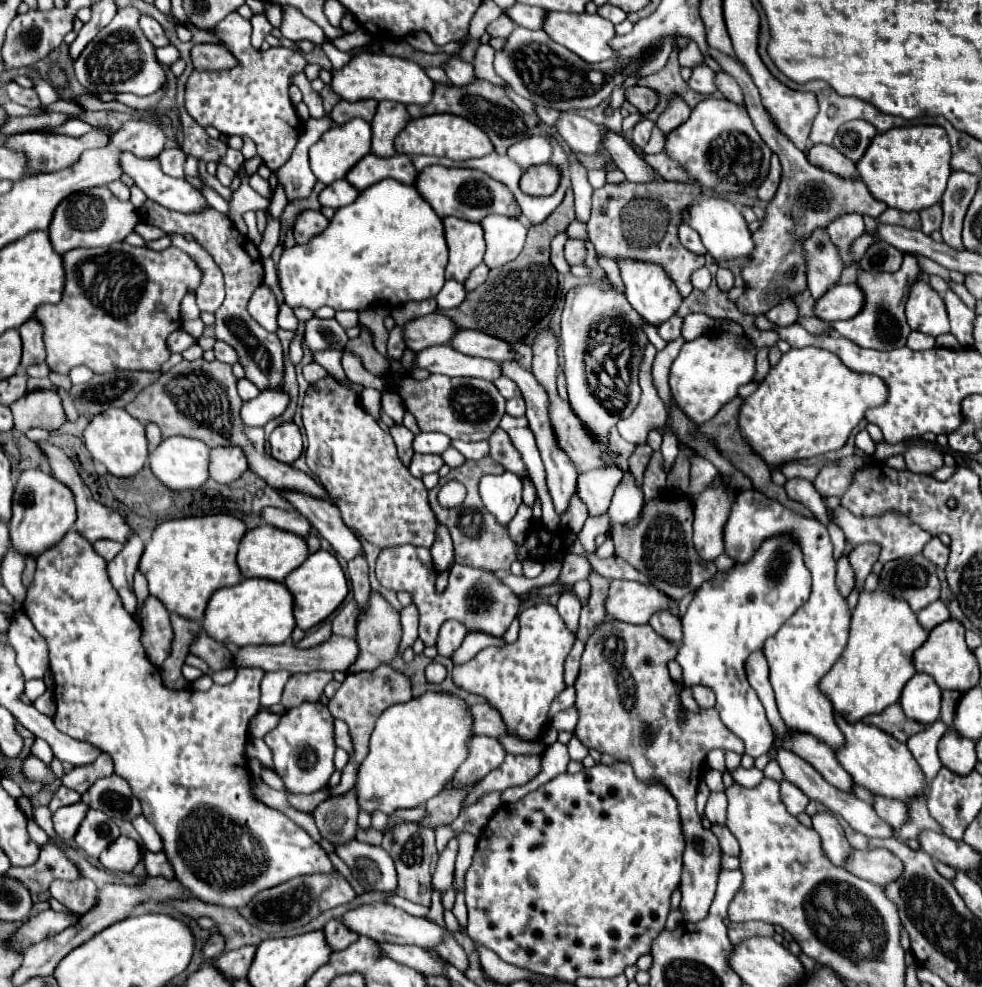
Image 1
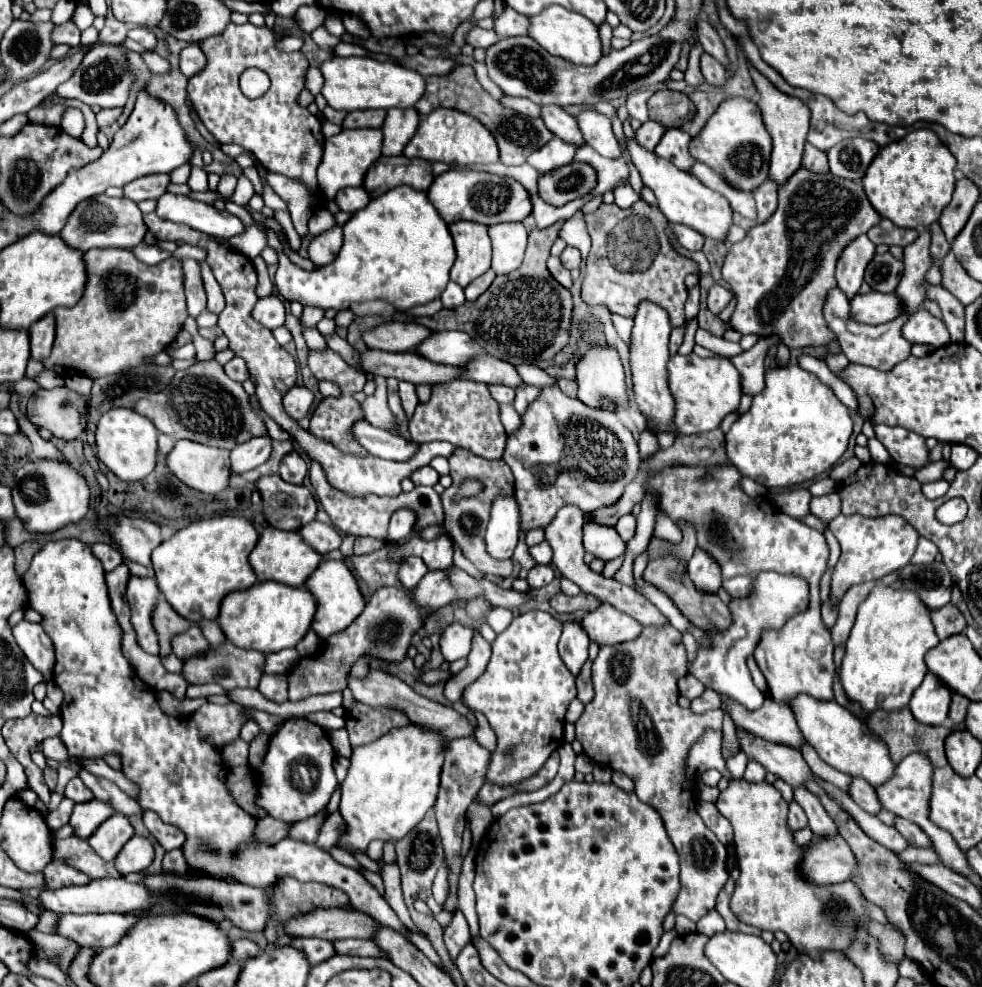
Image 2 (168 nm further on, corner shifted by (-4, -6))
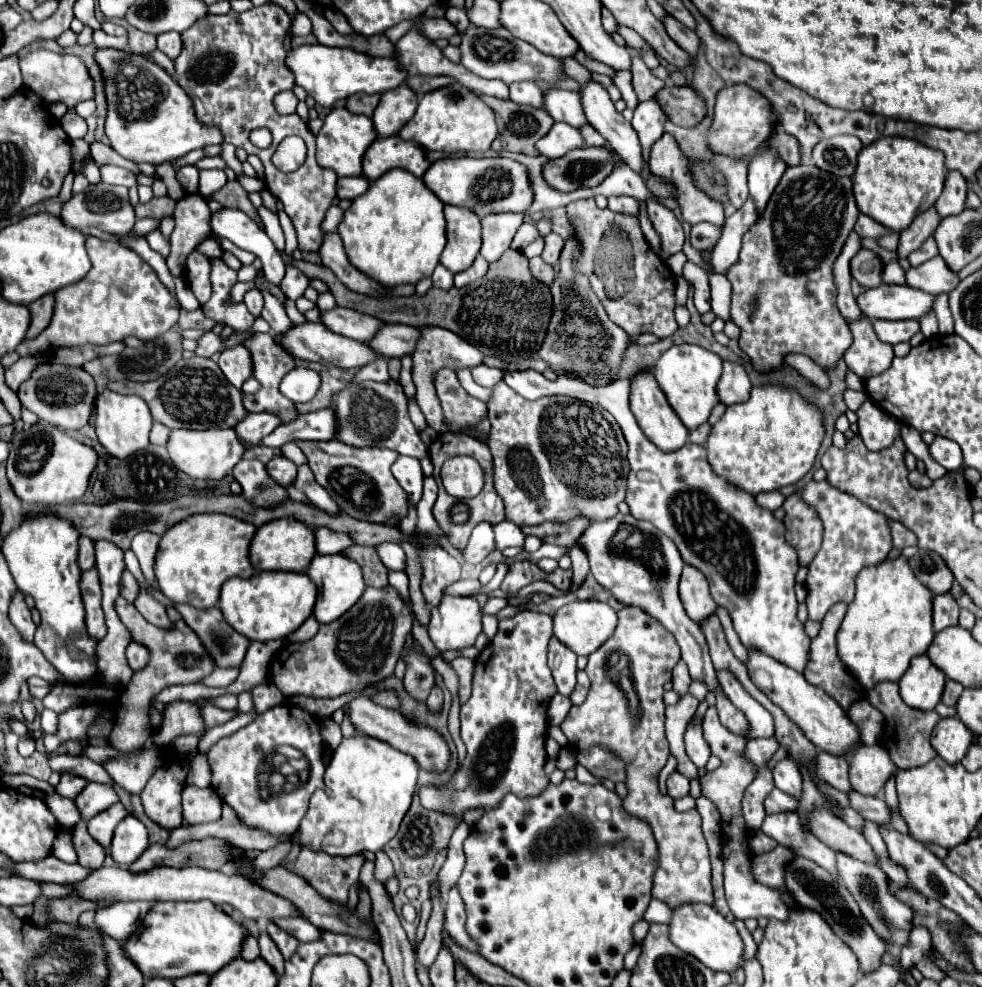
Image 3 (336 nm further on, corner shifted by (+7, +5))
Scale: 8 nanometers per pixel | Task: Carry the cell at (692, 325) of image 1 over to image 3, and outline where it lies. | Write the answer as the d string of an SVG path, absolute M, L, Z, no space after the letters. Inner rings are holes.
M723 362L723 374L719 378L717 384L717 396L719 402L725 406L733 406L733 404L741 404L749 400L749 392L751 392L751 382L747 378L747 372L743 366L735 364L735 362Z

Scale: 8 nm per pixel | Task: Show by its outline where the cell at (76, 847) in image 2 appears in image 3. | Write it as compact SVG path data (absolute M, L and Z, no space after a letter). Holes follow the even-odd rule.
M83 820L73 828L73 846L77 850L81 866L87 866L93 870L103 866L105 850L97 840L91 838L91 834L87 832L87 824Z

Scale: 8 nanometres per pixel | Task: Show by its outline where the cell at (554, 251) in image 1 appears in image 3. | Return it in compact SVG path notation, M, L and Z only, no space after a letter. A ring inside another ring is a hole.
M531 258L531 260L529 260L529 270L531 270L531 274L533 274L535 280L539 280L539 282L543 282L543 284L547 284L547 286L549 286L549 284L553 282L553 278L555 278L553 266L545 264L541 258Z

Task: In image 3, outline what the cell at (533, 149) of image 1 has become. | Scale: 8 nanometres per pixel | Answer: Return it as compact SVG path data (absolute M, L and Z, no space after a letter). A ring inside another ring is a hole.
M555 122L553 128L549 130L549 134L537 142L539 154L549 156L549 158L561 158L569 150L583 148L583 146L585 146L585 140L583 140L581 132L565 122Z

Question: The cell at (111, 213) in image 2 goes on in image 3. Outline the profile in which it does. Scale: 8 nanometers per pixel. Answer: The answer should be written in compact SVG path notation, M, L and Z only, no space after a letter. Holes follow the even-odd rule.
M99 182L99 184L87 186L83 192L71 196L71 200L67 200L63 204L61 220L77 230L87 230L87 228L95 226L109 234L127 234L133 228L137 218L135 218L135 212L129 202L129 194L127 194L125 186L111 186L111 184Z

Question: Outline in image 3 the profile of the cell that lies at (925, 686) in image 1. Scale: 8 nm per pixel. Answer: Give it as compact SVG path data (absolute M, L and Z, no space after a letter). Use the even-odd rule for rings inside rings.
M927 654L915 656L899 680L901 698L917 710L933 710L945 688L945 674L931 664Z

